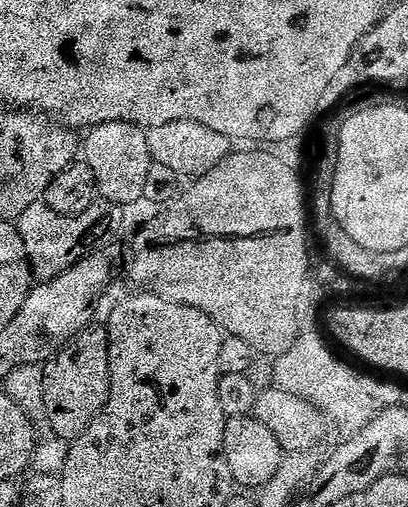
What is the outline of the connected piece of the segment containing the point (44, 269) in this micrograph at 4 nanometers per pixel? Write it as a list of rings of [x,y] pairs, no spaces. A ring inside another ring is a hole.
[[[102,199],[95,201],[89,211],[81,211],[81,215],[72,217],[57,215],[57,211],[53,211],[42,201],[33,203],[33,207],[25,207],[25,211],[21,211],[17,219],[17,228],[21,243],[25,243],[25,255],[27,262],[31,264],[32,278],[39,283],[57,279],[57,275],[69,271],[69,267],[108,244],[123,221],[123,213],[120,206]]]

